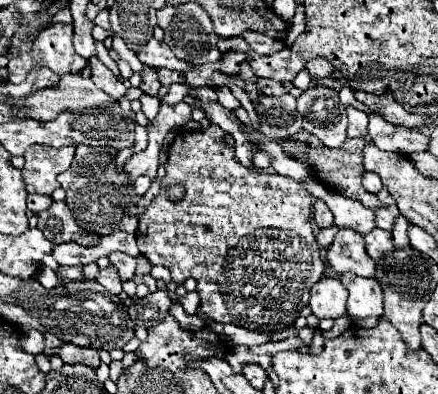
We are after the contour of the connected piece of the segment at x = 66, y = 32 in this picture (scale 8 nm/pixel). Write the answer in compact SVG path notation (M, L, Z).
M51 24L49 28L41 30L29 54L35 62L49 68L57 76L79 74L87 66L87 60L73 50L71 24Z

